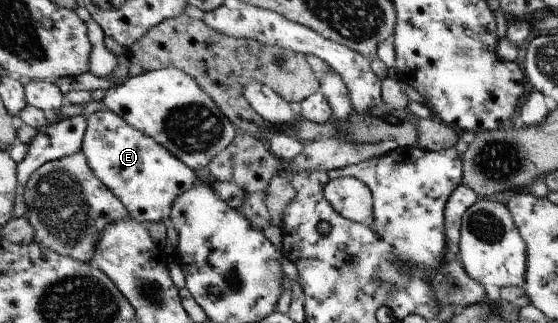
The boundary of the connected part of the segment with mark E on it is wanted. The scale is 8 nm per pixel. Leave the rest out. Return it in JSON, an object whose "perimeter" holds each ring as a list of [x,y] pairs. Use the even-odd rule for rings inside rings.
{"perimeter":[[[102,110],[87,117],[81,151],[90,158],[94,174],[123,203],[129,216],[139,223],[166,222],[171,218],[174,201],[196,183],[196,174],[177,155],[126,122],[121,115]]]}

